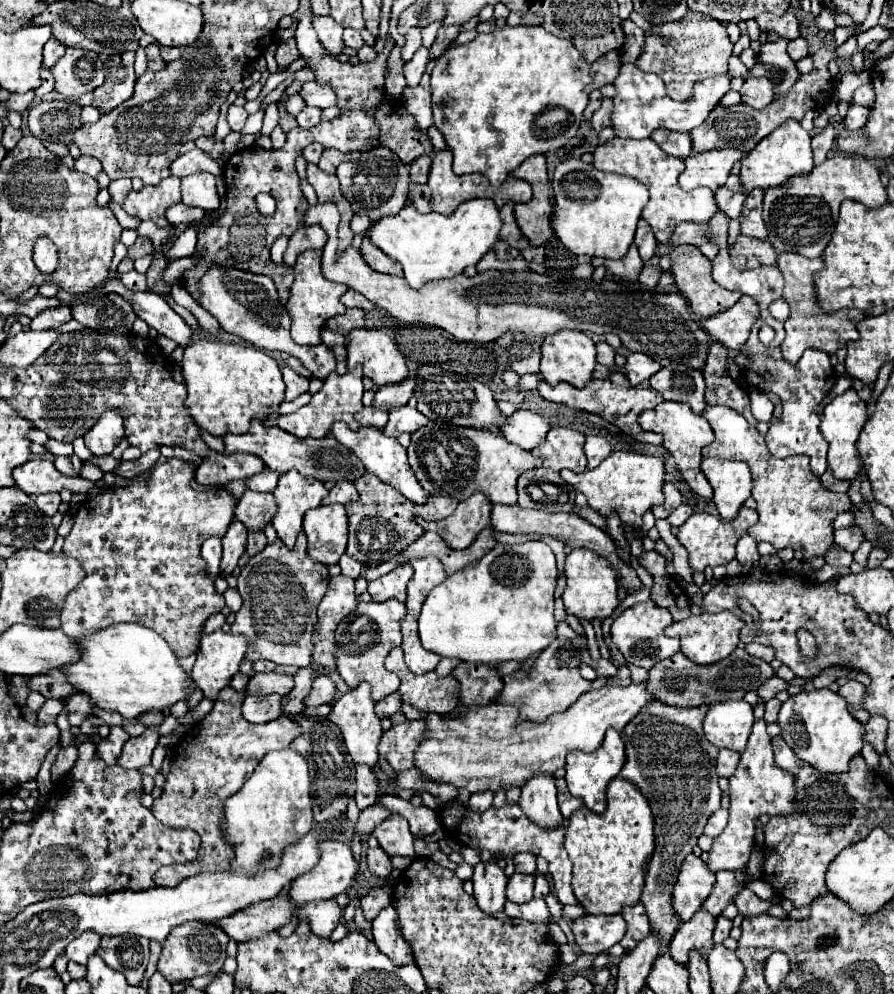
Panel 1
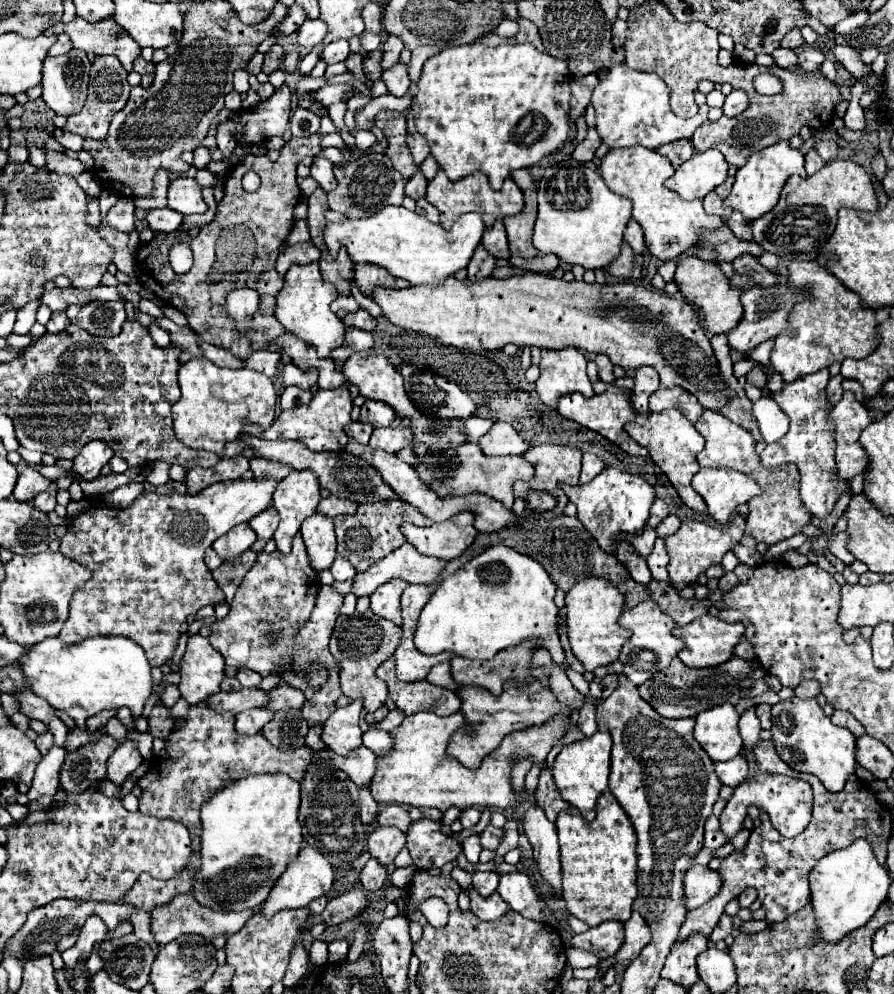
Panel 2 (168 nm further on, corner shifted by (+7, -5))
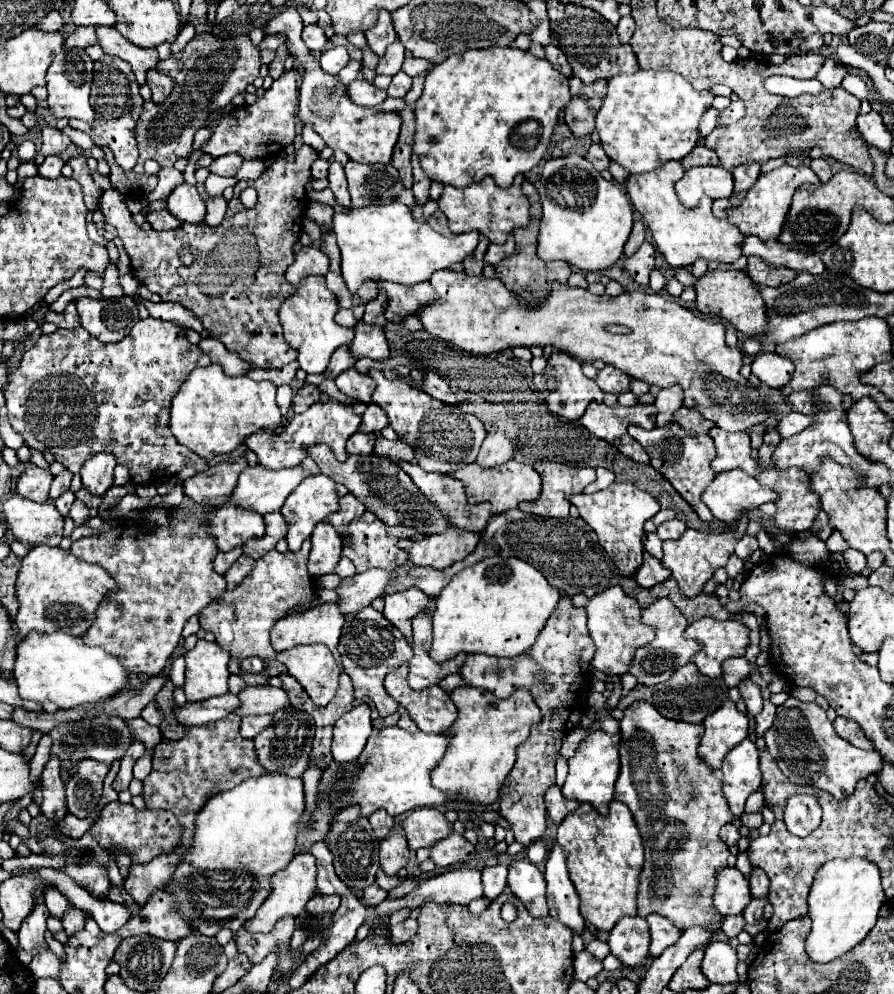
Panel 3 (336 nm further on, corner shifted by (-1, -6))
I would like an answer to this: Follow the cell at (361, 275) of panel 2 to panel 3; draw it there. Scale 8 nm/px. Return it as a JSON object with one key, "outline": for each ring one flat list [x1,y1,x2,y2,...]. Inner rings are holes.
{"outline":[[376,282,380,290,388,294,388,306,384,310,386,320,400,322,408,314,416,314,424,304,436,300,436,292,430,282,420,282,412,286,394,284,394,282]]}

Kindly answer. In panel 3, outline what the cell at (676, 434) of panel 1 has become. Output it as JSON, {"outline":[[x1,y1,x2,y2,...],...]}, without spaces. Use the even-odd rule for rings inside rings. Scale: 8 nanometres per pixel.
{"outline":[[668,422,662,428,654,428,654,430,644,430,640,426,628,426,628,434,642,444,642,448,650,454,650,464,664,474,670,484,680,492,680,496,684,496,684,500,696,510,696,514,710,522,712,520,712,512,708,510,708,506,702,502,702,492,704,488,714,480,716,472,710,468,710,460,716,456,716,448,714,442,708,434,688,434,688,430,684,430,680,424,676,422]]}

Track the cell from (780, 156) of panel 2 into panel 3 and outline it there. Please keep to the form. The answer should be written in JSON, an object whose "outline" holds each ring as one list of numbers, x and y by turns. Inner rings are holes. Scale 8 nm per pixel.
{"outline":[[804,164,800,166,780,166,772,172,766,172,766,174,760,174,756,184,748,190,744,202,732,210,728,210,728,220,738,226,738,230,742,234,754,234,758,236,760,240,776,240,780,230,782,230,782,224,784,224,784,218,786,218,786,212,790,208,790,202,792,202,792,194,796,192,798,186,802,184,818,184,818,176]]}

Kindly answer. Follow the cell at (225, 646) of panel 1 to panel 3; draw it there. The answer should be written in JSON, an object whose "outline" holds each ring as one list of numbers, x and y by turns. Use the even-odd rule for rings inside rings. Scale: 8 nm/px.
{"outline":[[198,640,198,644,186,652,186,684,184,692,188,702,202,702,212,696,228,692,228,662,230,654,216,642]]}

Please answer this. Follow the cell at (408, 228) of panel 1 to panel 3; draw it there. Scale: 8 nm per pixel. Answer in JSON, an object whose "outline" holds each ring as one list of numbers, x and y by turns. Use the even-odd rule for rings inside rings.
{"outline":[[390,202,390,204,372,204,366,208,352,208,350,212,336,212,334,214,334,232,338,238,338,246,342,252,342,276,348,286,348,290,354,294,358,286,370,278,370,280,390,280,398,284,416,284,430,280,432,272,444,270,456,262,464,262,466,256,472,254,478,246,480,232,466,232,460,236,442,236,436,230,432,230,426,222,420,222,412,216,412,210,400,202]]}

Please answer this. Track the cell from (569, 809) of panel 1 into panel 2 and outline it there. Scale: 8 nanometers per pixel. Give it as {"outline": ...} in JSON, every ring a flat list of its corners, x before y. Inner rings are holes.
{"outline":[[542,769,542,773,540,773,540,783,536,789,536,805,544,809,544,813,550,821,554,821,558,817,558,813,568,807,568,803,560,797,548,769]]}

